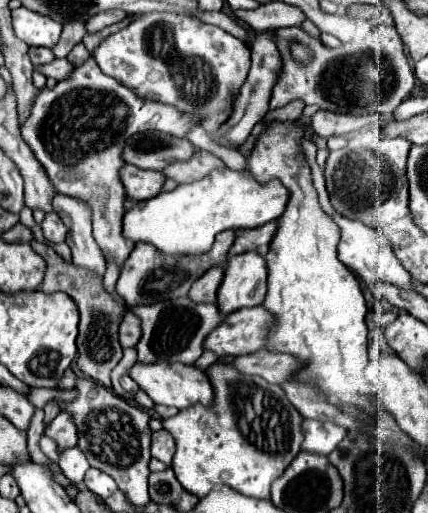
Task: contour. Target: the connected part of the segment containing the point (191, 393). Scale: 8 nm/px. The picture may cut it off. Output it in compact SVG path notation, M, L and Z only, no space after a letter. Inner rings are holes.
M136 362L130 368L130 378L154 400L154 404L164 404L164 406L174 406L178 410L188 408L192 404L204 404L210 406L212 404L212 384L208 380L208 376L196 368L196 366L188 366L188 364L172 364L172 362L156 362L156 364L144 364L144 362Z

